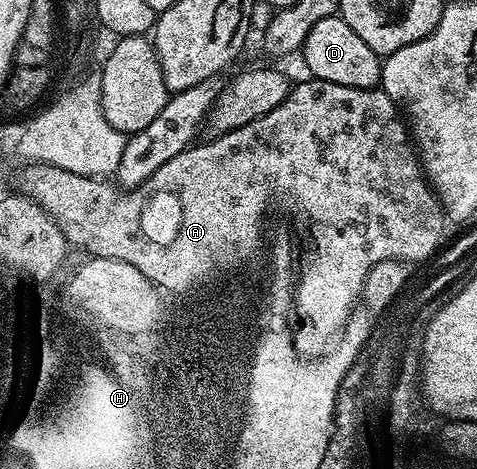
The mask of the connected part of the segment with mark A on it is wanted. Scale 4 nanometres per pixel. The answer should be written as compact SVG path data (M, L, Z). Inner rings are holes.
M308 79L309 81L301 81L292 86L289 90L289 94L287 95L287 99L283 99L283 103L279 103L279 107L275 107L271 111L267 111L267 115L263 115L259 119L255 119L251 123L247 123L243 127L239 127L238 129L232 129L231 131L227 131L226 133L214 136L212 139L214 141L205 141L202 145L199 143L193 143L189 145L188 148L182 150L181 153L175 155L174 158L167 160L158 170L148 177L145 181L139 183L138 186L135 186L134 189L126 188L124 191L118 191L108 180L98 179L95 177L84 177L83 175L79 175L78 173L72 173L71 171L63 171L59 167L55 167L54 165L39 165L34 164L32 166L33 169L29 174L25 177L25 185L27 188L27 196L34 201L34 203L42 209L42 211L55 222L56 225L61 229L61 232L65 234L66 238L70 242L73 241L77 245L82 245L83 248L86 249L86 254L89 257L106 257L107 259L119 259L120 261L126 261L127 263L131 263L131 267L135 267L139 270L140 273L144 275L146 279L152 281L154 285L160 287L162 290L169 285L169 290L171 289L185 289L189 288L190 285L195 285L197 282L205 281L206 277L212 277L213 273L217 273L217 270L228 269L230 265L234 265L242 260L242 258L247 257L249 253L252 253L253 247L257 243L257 232L260 229L261 224L261 213L264 212L265 205L269 205L269 201L273 201L273 193L277 193L277 201L289 201L289 205L297 205L297 209L305 209L308 210L309 217L312 218L313 221L313 235L316 238L317 249L313 249L313 269L309 269L309 273L305 273L305 285L301 285L301 313L305 313L304 319L299 322L299 329L301 329L301 334L298 335L297 339L295 338L296 344L299 346L300 352L305 355L313 355L318 351L324 350L321 349L324 347L328 341L331 341L333 337L333 331L337 329L339 325L341 325L341 321L343 321L347 317L347 308L349 308L349 302L353 301L353 294L356 293L357 287L361 283L361 277L364 277L365 268L368 265L372 265L373 261L379 261L383 257L389 256L401 256L401 257L421 257L424 261L428 262L430 258L434 256L442 248L443 240L441 241L441 236L445 233L445 225L447 226L447 218L442 210L441 202L437 199L437 194L433 192L424 172L423 166L419 160L418 154L415 152L414 142L411 140L410 130L407 128L406 122L403 120L402 110L398 107L395 102L392 101L391 98L385 93L384 89L378 87L375 89L356 89L355 87L343 87L339 83L327 83L326 81L319 81L316 79Z

